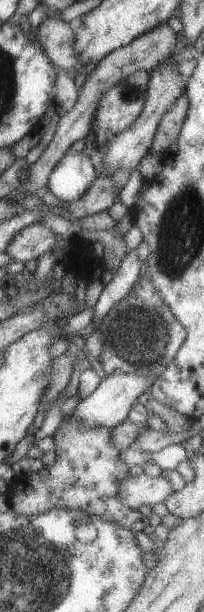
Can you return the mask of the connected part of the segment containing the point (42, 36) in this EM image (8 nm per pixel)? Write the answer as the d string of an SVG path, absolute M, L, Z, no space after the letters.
M45 16L37 30L37 40L45 57L65 73L80 65L74 50L72 24Z

